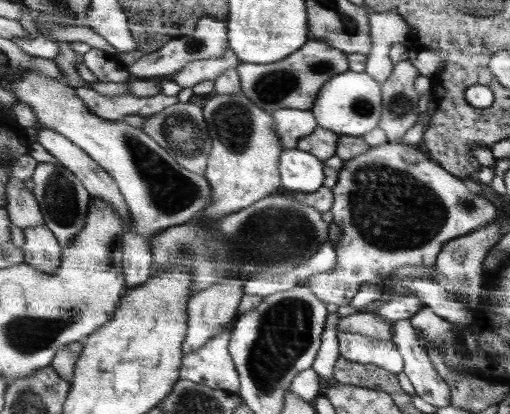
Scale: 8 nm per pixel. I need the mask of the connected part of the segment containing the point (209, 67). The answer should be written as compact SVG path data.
M231 48L225 50L225 54L221 58L195 60L193 63L187 63L187 67L172 76L177 84L181 84L184 88L192 88L203 81L217 79L224 71L231 68L237 68L241 64L241 60L231 52Z

